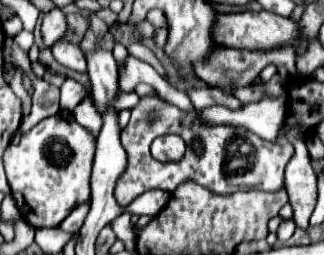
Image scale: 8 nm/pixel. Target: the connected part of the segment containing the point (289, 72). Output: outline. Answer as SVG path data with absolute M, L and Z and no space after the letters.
M219 47L215 49L215 53L211 55L211 61L199 65L199 69L195 69L199 73L199 79L203 79L205 83L209 83L215 89L221 89L227 95L233 95L233 89L236 87L249 87L253 85L253 79L261 73L263 67L275 65L278 74L285 81L296 79L297 69L295 65L295 50L293 47L280 47L271 51L247 51L242 49L233 49L232 47Z

